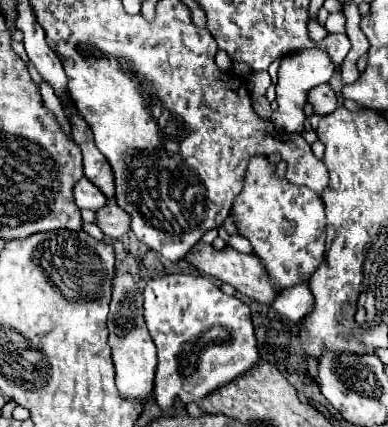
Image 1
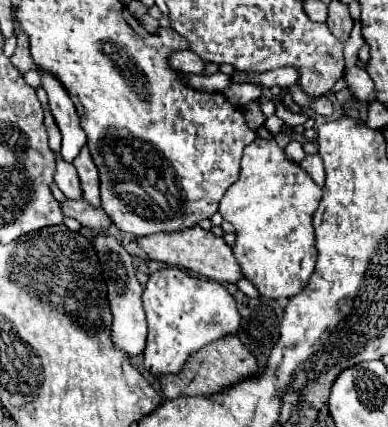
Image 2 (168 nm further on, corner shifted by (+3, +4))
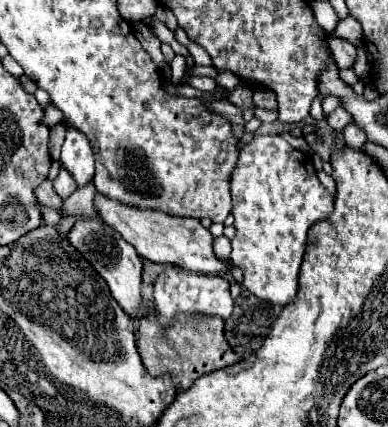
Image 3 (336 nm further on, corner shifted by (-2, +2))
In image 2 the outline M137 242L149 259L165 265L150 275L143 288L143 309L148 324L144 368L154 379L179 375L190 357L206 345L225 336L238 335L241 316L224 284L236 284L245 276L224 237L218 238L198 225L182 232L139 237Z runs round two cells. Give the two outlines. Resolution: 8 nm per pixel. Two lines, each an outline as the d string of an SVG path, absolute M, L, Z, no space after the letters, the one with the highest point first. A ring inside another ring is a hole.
M198 225L182 230L182 232L139 237L137 242L149 259L157 260L165 266L178 267L199 277L220 282L222 285L227 282L236 284L245 278L242 268L239 268L238 261L236 261L234 251L225 242L224 237L218 238L211 231L203 230Z
M165 266L165 268L154 272L154 274L150 275L149 280L147 282L148 283L146 283L146 286L143 288L142 295L143 309L148 324L148 336L146 348L143 352L143 363L144 368L146 368L146 370L148 370L148 372L153 375L154 379L167 375L181 374L183 372L183 369L185 368L185 365L188 364L188 361L190 361L190 357L192 357L193 354L200 352L200 350L202 350L202 348L204 348L206 345L210 345L216 342L217 340L220 340L221 338L225 338L225 336L238 335L240 329L241 316L240 313L238 313L238 308L234 297L232 296L232 294L230 294L228 290L226 290L222 283L205 279L204 277L199 277L195 274L191 274L191 272L187 272L178 267L169 266Z

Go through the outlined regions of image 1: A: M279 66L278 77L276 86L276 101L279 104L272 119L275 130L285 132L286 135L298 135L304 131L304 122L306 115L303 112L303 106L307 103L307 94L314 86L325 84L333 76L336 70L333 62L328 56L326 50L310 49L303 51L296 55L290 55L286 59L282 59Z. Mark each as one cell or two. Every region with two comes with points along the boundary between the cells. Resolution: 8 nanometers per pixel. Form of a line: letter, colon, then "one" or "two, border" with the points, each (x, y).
A: one

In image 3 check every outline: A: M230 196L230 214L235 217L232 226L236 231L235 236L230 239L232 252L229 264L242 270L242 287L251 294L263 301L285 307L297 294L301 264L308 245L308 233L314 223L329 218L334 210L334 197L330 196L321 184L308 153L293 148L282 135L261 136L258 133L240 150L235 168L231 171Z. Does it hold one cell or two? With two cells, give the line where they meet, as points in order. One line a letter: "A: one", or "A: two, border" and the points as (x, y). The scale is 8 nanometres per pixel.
A: one

